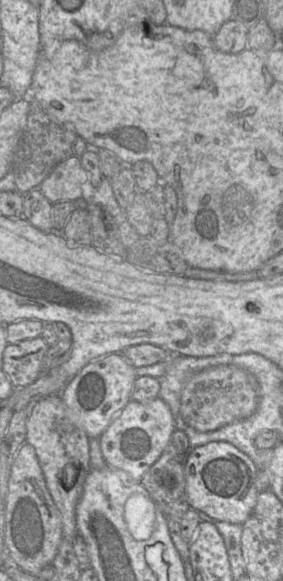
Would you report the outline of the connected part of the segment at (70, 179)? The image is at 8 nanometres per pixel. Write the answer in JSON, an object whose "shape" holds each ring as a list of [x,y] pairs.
{"shape":[[[77,155],[61,161],[39,185],[40,191],[51,203],[75,201],[80,197],[90,203],[95,188]]]}

